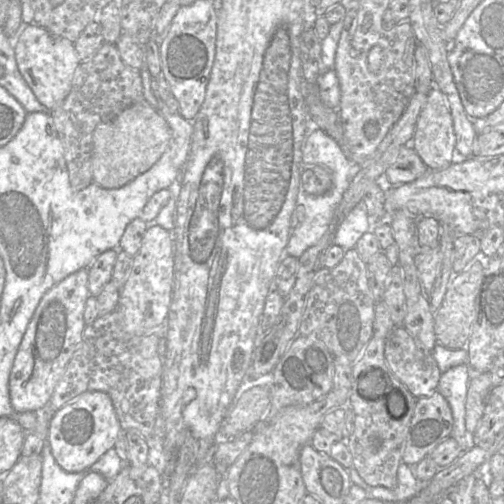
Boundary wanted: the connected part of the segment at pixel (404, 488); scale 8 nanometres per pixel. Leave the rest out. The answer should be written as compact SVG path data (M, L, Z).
M400 463L398 467L397 486L394 489L387 489L383 486L370 487L363 481L363 479L360 477L358 472L353 468L353 466L350 469L348 469L348 473L352 484L355 484L364 489L367 492L367 496L382 501L402 501L410 499L418 493L418 491L423 487L424 484L428 483L428 482L420 482L419 480L417 480L413 474L413 470L411 469L411 467L406 465L405 463Z

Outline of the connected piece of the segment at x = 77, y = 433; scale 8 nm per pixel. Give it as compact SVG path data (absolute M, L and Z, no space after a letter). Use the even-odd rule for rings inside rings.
M89 391L53 413L48 431L48 444L58 465L66 472L88 470L123 434L111 398L105 392Z

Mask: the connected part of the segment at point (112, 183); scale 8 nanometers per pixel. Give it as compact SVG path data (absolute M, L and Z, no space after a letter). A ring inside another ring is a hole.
M144 98L123 110L93 133L92 180L105 189L119 189L149 170L166 151L171 130L166 119Z

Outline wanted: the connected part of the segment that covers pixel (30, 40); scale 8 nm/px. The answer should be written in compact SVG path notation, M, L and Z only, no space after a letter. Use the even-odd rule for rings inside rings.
M23 22L9 40L14 48L19 72L37 100L49 111L58 108L70 93L74 73L81 62L74 43L53 35L46 28L35 23L26 24Z

